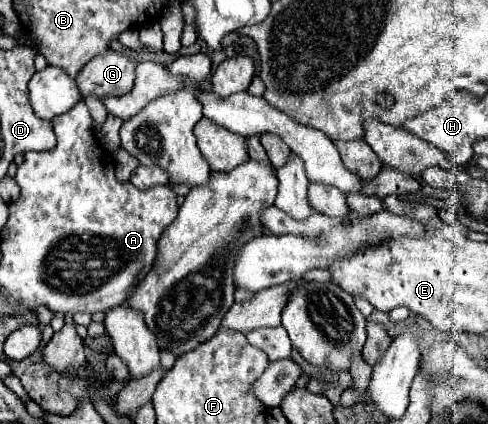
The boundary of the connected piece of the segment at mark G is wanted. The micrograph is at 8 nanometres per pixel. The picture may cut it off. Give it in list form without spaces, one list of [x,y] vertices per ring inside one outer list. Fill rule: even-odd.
[[[107,49],[89,61],[75,81],[83,97],[97,95],[103,99],[105,95],[125,95],[133,89],[135,67],[137,61],[127,53]]]

